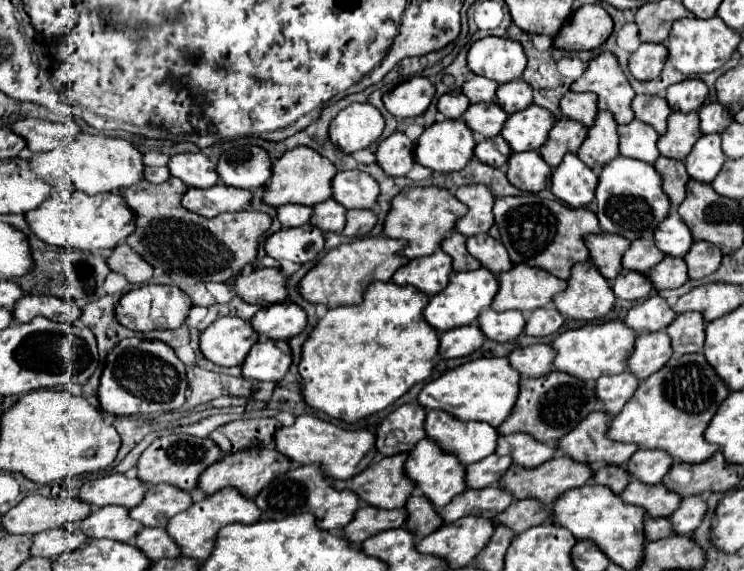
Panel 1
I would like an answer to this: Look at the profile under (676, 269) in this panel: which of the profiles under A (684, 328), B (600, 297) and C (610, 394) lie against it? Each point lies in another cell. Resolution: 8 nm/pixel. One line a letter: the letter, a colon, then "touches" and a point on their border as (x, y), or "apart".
A: apart
B: apart
C: apart

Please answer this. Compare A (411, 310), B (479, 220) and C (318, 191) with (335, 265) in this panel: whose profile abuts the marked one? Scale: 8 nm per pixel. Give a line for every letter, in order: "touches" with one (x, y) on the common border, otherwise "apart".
A: touches (362, 295)
B: apart
C: apart

